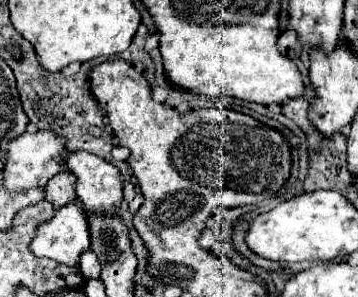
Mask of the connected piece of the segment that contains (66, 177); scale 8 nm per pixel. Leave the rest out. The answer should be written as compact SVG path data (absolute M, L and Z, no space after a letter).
M58 172L46 186L44 186L44 200L54 204L56 208L70 204L76 200L74 192L74 176L70 172Z

